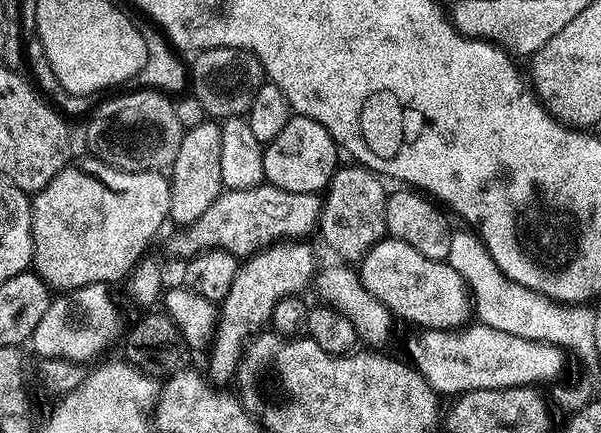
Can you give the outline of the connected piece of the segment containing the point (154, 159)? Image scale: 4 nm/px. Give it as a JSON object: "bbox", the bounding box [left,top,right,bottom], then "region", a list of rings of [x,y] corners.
{"bbox":[86,90,184,172],"region":[[[157,90],[137,91],[130,92],[127,96],[114,96],[111,100],[104,101],[99,108],[97,105],[93,109],[89,117],[90,125],[86,128],[86,144],[90,147],[87,149],[95,160],[103,160],[105,164],[111,164],[113,168],[125,172],[162,172],[171,167],[176,154],[179,153],[184,129],[176,116],[175,105],[169,95]]]}

